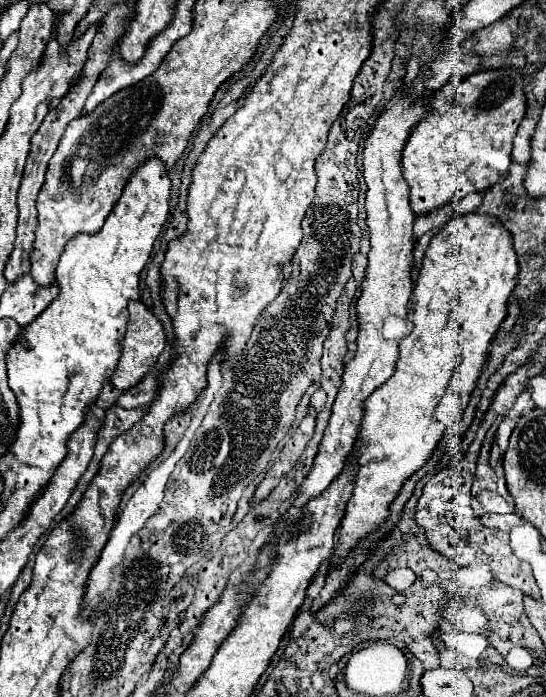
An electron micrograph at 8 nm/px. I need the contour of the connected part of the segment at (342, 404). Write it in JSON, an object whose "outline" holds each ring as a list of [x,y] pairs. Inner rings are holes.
{"outline":[[[400,80],[400,88],[396,92],[396,98],[386,106],[382,116],[378,118],[370,138],[364,146],[364,180],[368,186],[366,192],[366,214],[368,214],[368,228],[370,228],[370,252],[368,252],[368,270],[366,278],[362,282],[362,296],[356,302],[358,310],[358,350],[356,356],[344,366],[342,374],[342,386],[338,390],[338,396],[332,404],[332,416],[328,422],[328,428],[324,432],[324,438],[320,442],[320,450],[314,462],[314,468],[310,470],[308,478],[302,482],[298,490],[298,498],[290,506],[290,520],[300,518],[302,504],[324,492],[332,478],[342,470],[342,462],[346,454],[354,448],[356,436],[360,432],[362,416],[364,416],[364,402],[366,398],[384,384],[394,374],[394,364],[398,360],[398,344],[404,336],[412,332],[412,322],[406,318],[406,304],[412,294],[412,222],[414,212],[408,204],[410,190],[402,176],[400,168],[400,156],[402,148],[406,144],[406,138],[414,124],[420,122],[428,112],[428,104],[416,100],[410,102],[406,96],[406,86]]]}

